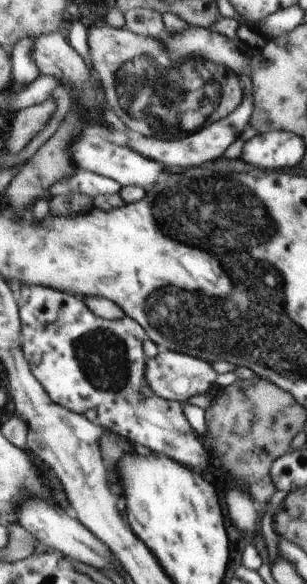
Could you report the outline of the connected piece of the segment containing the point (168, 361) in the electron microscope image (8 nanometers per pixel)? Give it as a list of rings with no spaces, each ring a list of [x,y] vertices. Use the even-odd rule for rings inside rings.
[[[162,350],[156,356],[146,358],[146,368],[143,372],[146,383],[160,398],[168,401],[186,403],[190,396],[204,394],[210,391],[217,372],[204,359],[178,351]]]

